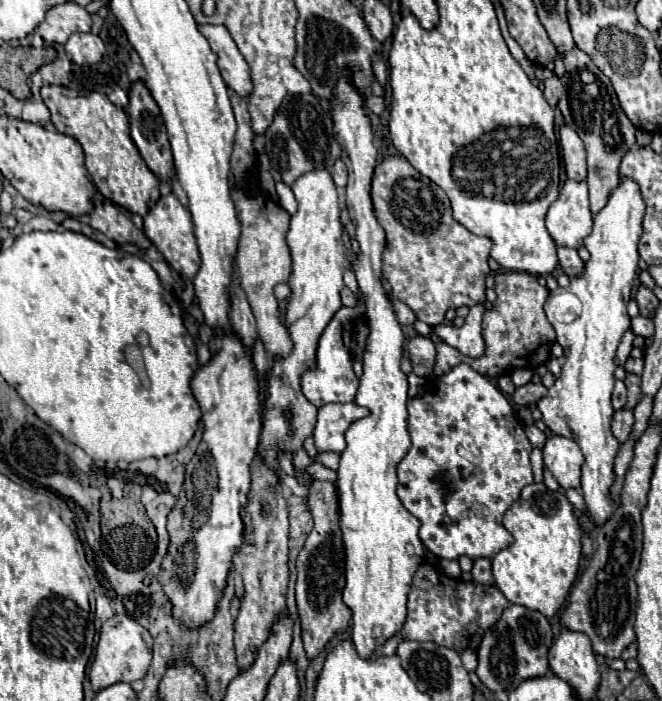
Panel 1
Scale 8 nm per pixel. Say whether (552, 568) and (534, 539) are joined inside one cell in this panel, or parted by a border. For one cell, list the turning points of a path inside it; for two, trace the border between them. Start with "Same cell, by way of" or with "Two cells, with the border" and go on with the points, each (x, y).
Same cell, by way of (556, 562)

